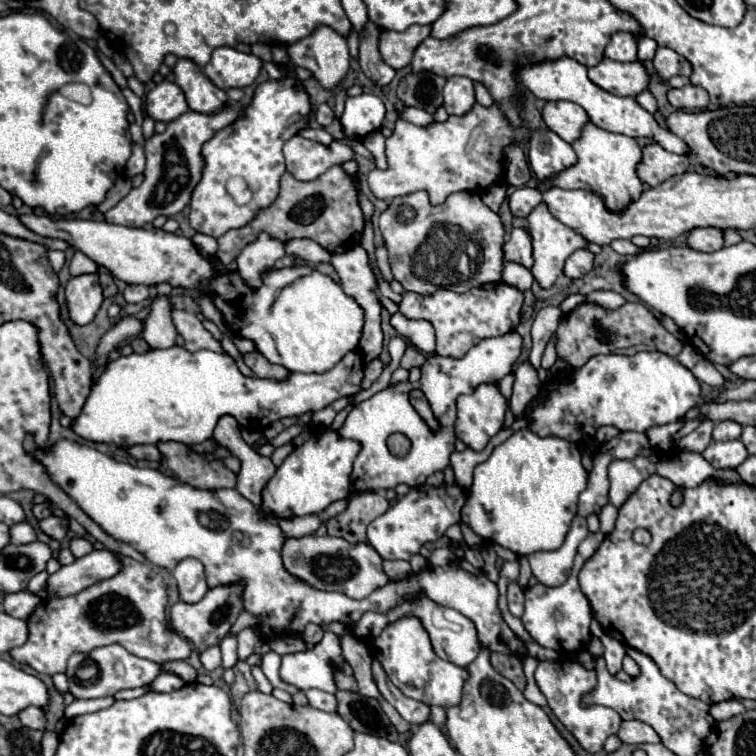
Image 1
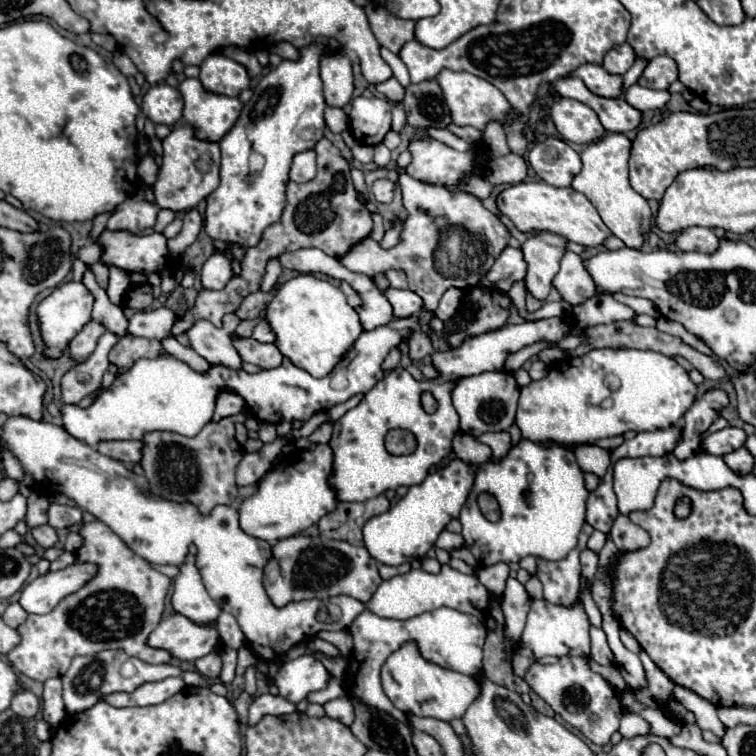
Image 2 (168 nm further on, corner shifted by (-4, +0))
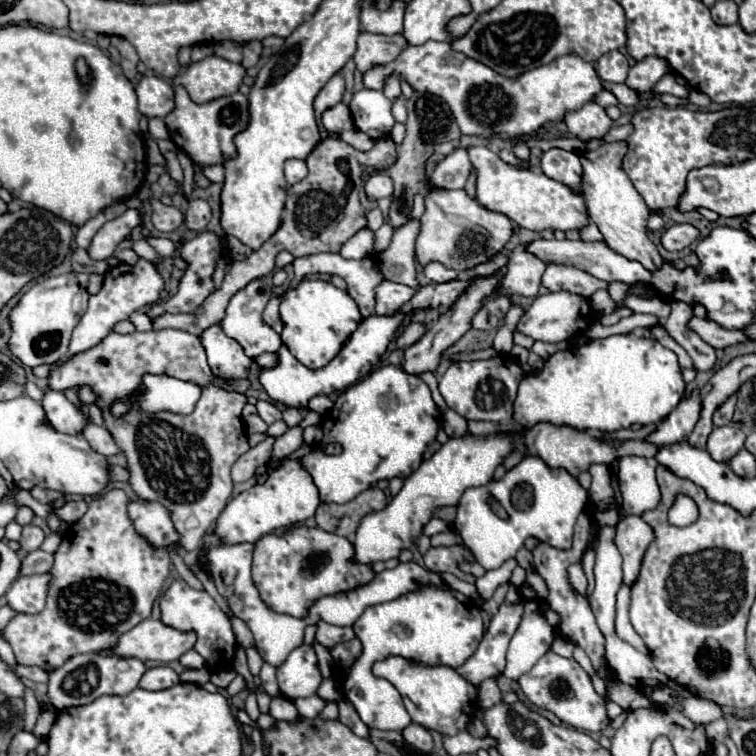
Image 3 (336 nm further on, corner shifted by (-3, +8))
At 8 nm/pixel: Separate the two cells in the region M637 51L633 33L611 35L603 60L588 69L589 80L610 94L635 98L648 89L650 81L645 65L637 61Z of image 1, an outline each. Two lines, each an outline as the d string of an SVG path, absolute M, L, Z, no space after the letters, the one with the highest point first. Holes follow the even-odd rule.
M616 32L610 36L610 41L604 51L604 58L615 60L619 63L637 61L638 41L633 33Z
M607 58L589 67L588 77L593 84L610 94L632 98L647 90L650 81L649 72L643 63L619 63Z

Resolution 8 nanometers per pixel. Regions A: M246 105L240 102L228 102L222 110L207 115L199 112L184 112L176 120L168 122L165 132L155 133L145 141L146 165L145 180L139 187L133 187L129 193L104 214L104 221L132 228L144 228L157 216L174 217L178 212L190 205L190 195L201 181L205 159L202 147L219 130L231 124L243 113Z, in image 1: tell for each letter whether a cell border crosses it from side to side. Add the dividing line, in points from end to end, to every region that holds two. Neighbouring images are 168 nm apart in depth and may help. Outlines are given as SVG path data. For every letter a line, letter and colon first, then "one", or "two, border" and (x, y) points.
A: one

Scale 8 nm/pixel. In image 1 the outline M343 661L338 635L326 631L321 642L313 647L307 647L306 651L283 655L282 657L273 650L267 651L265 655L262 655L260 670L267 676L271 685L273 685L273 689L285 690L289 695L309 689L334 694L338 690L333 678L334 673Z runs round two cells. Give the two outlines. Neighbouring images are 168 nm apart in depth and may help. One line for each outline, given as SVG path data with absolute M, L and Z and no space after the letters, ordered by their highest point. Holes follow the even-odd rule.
M326 631L319 644L307 647L306 651L283 655L279 676L299 691L316 689L334 694L338 690L334 673L343 661L338 635Z
M273 650L267 651L265 655L262 655L262 664L260 664L260 670L267 676L273 689L277 688L280 690L285 690L289 695L294 695L299 691L295 686L290 686L289 684L283 682L279 676L280 666L282 657L277 652Z

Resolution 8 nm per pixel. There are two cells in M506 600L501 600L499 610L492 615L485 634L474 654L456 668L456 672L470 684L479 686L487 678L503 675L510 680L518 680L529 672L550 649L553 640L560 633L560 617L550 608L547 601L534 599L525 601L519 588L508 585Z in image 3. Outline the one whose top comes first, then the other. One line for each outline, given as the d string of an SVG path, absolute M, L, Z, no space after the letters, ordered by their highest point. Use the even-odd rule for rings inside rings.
M508 585L507 588L510 590L506 594L506 600L504 600L504 604L501 600L498 612L492 615L492 619L490 619L490 623L488 623L485 629L485 634L483 634L480 645L478 645L478 648L475 648L474 654L464 664L456 668L456 672L466 682L470 682L470 684L476 687L487 678L496 678L502 675L506 666L506 652L508 651L509 642L522 620L525 600L522 598L520 589L514 585Z
M540 599L525 601L522 620L508 645L506 666L502 675L510 678L510 680L517 681L523 674L529 672L534 667L534 664L538 662L539 658L542 658L548 652L556 636L561 634L559 631L560 624L560 617L557 612L550 608L547 601Z

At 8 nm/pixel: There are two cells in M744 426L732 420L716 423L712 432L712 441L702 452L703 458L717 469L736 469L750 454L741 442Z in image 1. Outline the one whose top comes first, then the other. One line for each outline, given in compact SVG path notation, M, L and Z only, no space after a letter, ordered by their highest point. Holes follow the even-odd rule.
M732 420L716 423L712 432L712 441L725 442L726 440L740 439L744 426Z
M740 439L725 442L711 441L707 449L702 452L703 458L717 469L736 469L750 454Z

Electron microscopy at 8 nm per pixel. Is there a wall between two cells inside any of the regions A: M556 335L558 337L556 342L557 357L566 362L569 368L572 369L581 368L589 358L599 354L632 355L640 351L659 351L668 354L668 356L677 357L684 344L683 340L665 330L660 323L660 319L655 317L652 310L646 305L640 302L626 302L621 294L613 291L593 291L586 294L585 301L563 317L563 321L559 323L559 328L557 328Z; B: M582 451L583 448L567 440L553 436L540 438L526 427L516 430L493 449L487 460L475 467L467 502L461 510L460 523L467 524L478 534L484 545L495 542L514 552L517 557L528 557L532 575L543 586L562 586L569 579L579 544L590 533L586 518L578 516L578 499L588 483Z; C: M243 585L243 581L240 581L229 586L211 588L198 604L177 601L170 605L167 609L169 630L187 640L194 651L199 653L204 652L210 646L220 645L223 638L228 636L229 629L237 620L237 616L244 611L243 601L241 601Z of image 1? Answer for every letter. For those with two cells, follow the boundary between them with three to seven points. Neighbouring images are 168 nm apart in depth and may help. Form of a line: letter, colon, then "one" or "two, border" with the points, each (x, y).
A: two, border (584, 301), (599, 305), (608, 310), (615, 309), (626, 302)
B: two, border (577, 515), (572, 519), (563, 542), (556, 549), (535, 551), (527, 556)
C: one

